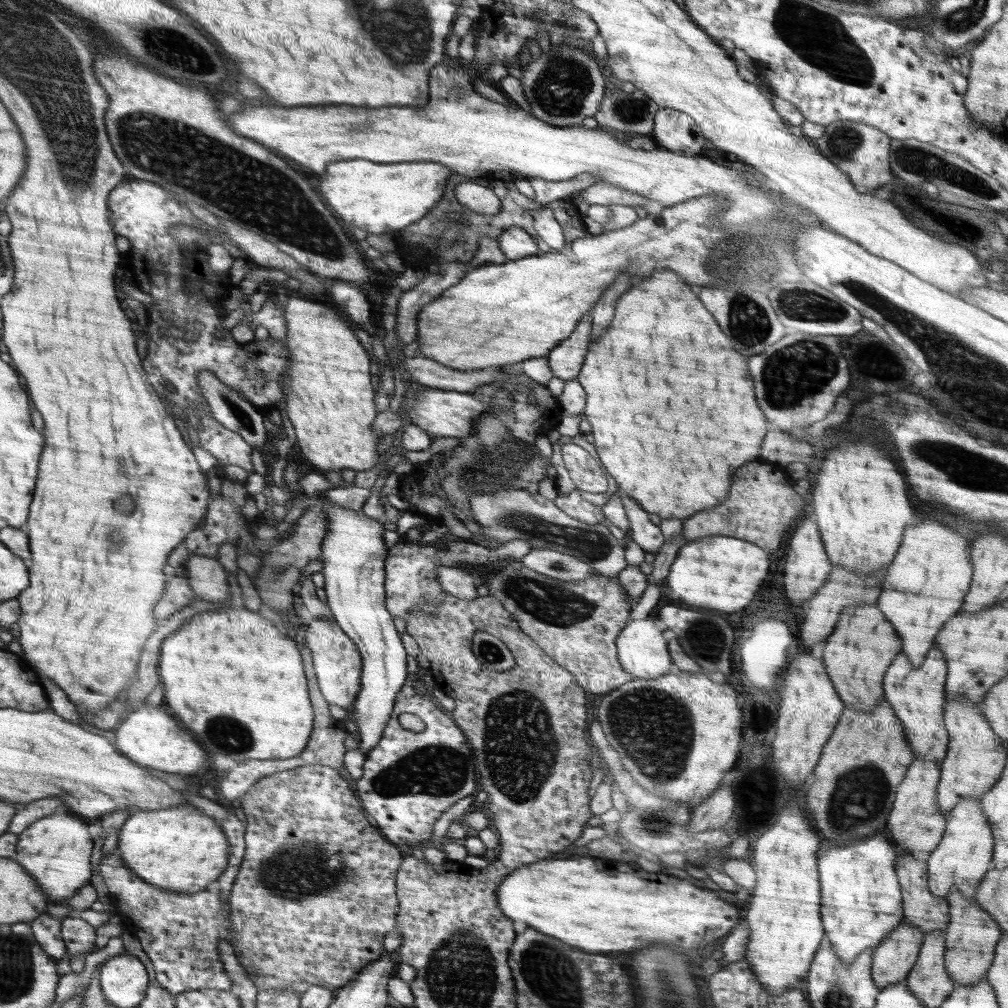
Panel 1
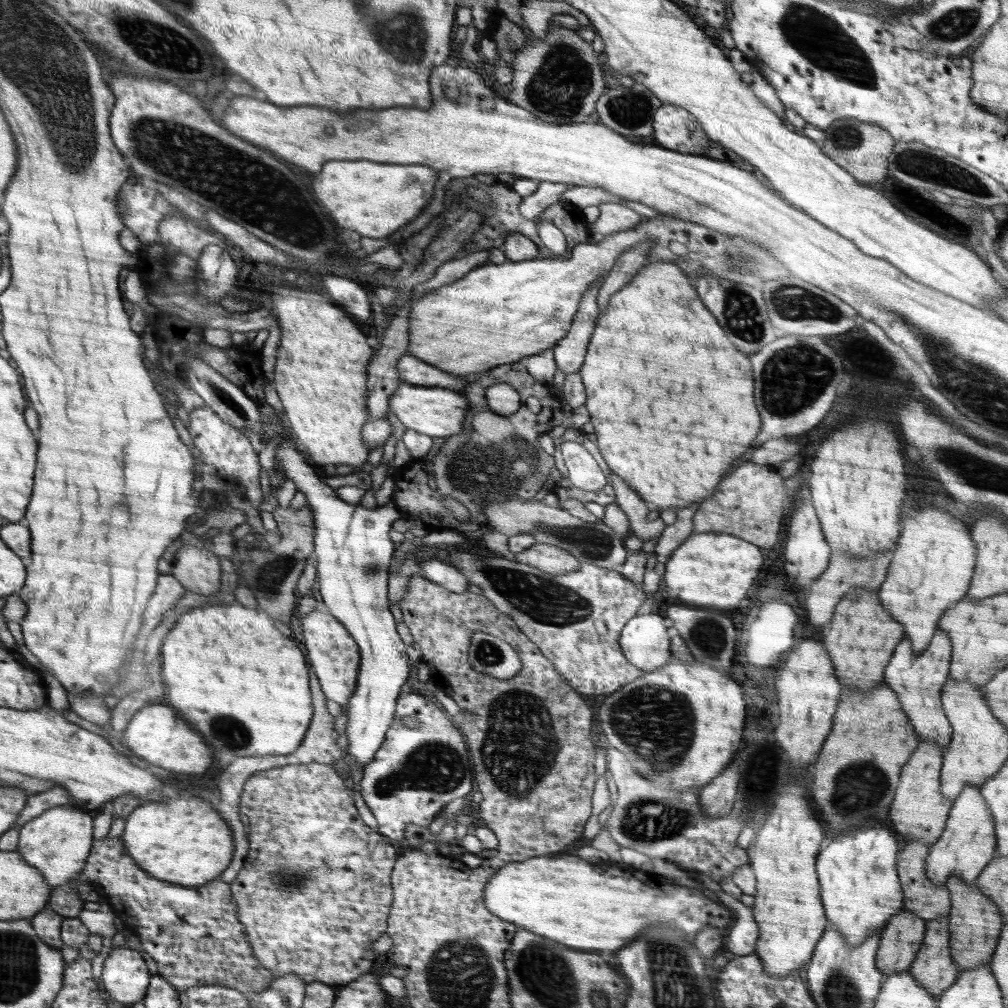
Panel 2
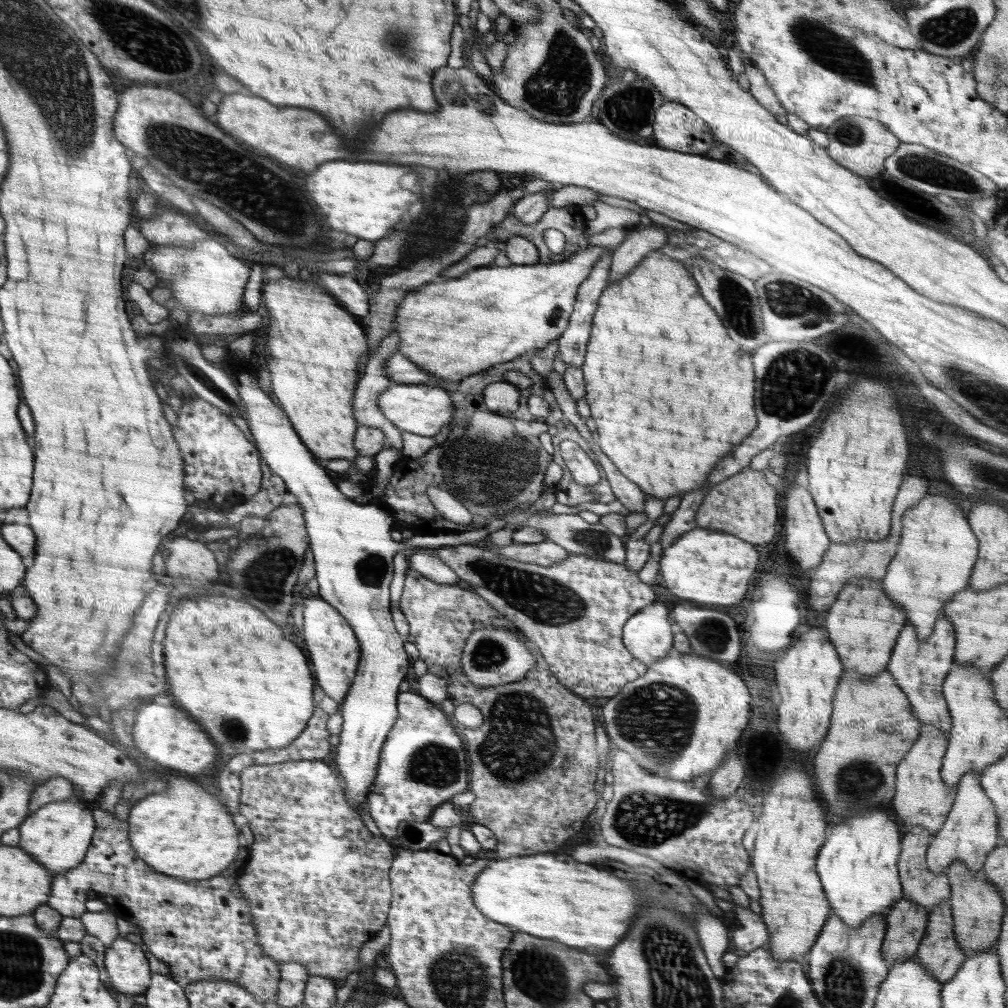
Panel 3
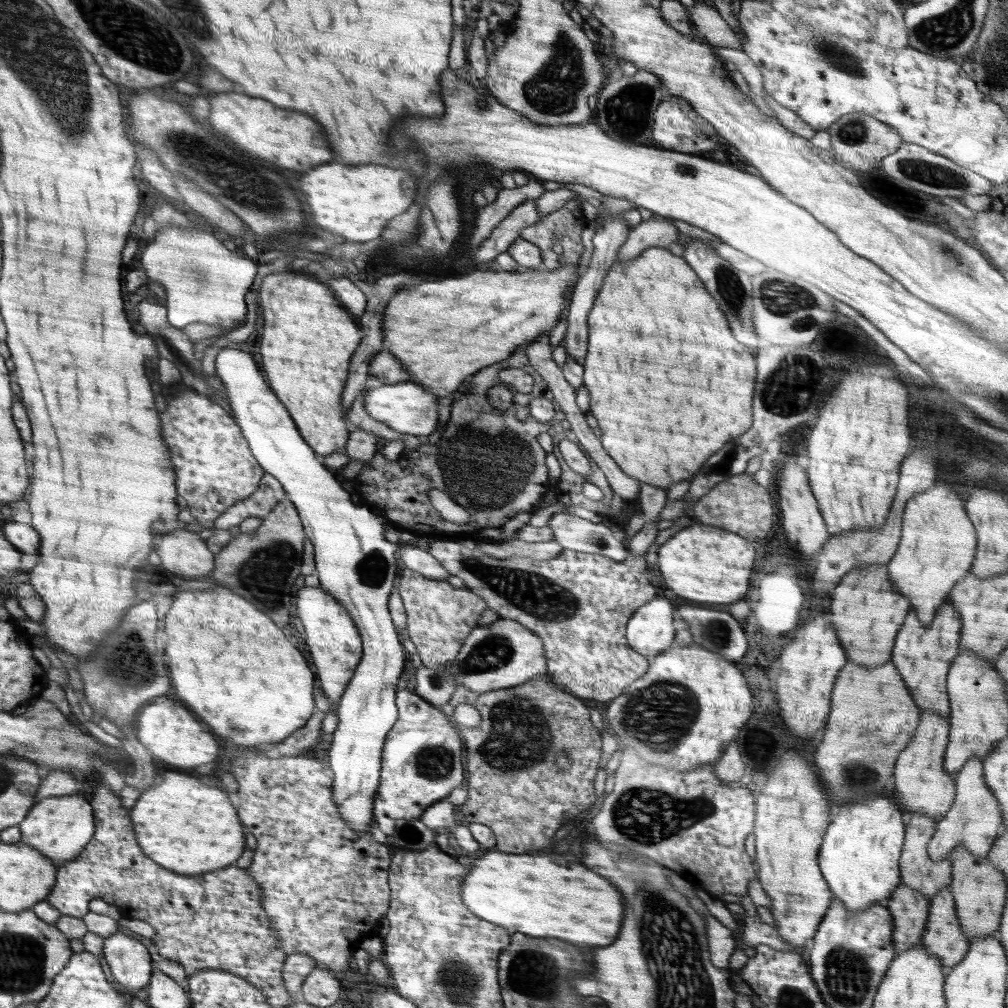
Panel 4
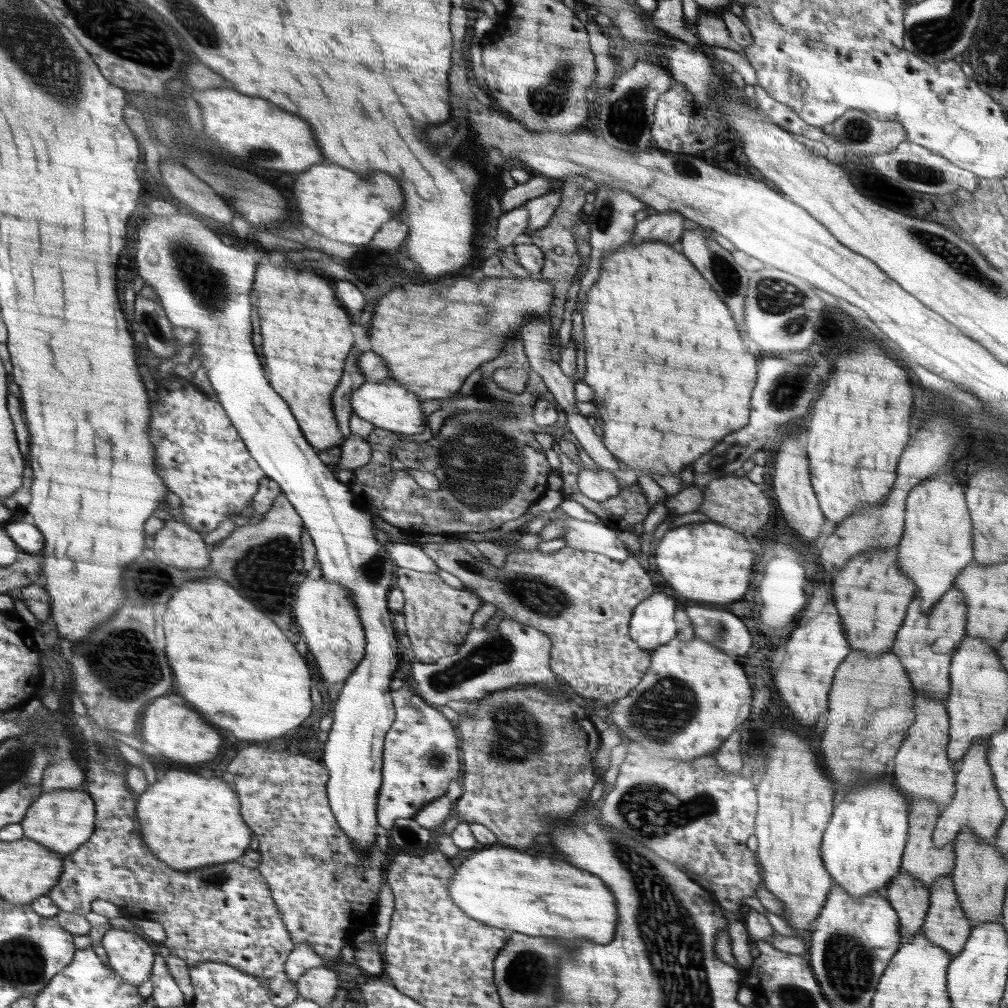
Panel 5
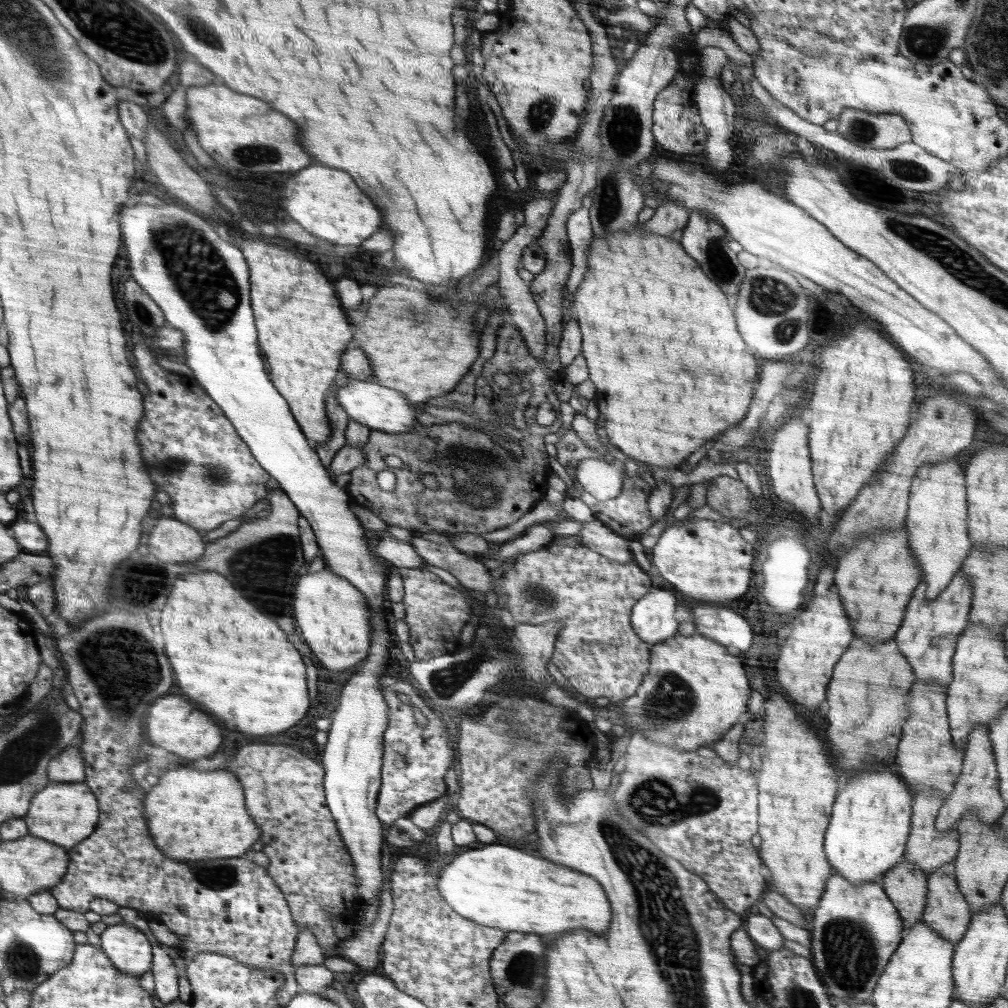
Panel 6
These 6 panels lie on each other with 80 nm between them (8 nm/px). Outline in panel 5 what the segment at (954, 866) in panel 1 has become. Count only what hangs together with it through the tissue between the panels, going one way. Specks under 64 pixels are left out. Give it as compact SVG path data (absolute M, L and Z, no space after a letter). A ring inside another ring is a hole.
M977 738L974 745L970 747L970 751L962 758L960 768L956 772L954 796L950 804L940 812L933 830L934 848L953 844L963 828L969 828L980 841L994 844L998 829L1001 828L1007 812L994 786L992 771L987 763L988 748L989 744L984 743L981 738Z

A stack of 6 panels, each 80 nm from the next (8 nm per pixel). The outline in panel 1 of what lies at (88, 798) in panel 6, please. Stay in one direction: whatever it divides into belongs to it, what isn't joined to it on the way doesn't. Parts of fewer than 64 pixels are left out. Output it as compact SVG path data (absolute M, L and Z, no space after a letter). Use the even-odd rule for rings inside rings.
M52 814L33 822L19 834L14 859L33 877L52 903L71 899L90 878L92 836L76 814Z

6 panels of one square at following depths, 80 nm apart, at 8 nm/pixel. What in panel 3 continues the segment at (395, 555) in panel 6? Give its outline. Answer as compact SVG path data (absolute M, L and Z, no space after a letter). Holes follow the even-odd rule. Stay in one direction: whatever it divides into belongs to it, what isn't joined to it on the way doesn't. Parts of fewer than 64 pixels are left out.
M430 548L414 549L406 556L409 568L417 570L422 576L438 584L456 585L459 576L442 562Z

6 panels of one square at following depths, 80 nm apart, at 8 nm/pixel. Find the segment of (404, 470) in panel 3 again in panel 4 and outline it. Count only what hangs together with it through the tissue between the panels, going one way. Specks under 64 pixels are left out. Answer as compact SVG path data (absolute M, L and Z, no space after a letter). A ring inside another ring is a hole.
M518 347L514 356L509 356L506 360L490 365L484 368L482 372L477 372L472 376L472 386L461 392L461 395L453 402L446 431L441 434L435 444L424 443L414 452L402 452L395 462L388 462L379 452L386 445L387 440L377 436L377 452L373 459L368 461L361 473L352 479L355 483L356 498L360 500L360 505L364 504L370 508L375 508L379 513L386 515L386 518L390 519L395 526L403 530L421 532L425 537L450 536L456 532L473 534L484 528L502 528L510 518L514 518L523 512L530 512L549 490L548 467L545 463L547 452L541 448L536 436L541 432L547 432L551 426L558 428L564 426L564 415L559 410L559 406L555 404L554 399L552 392L547 387L547 382L537 374L530 364L524 347ZM505 368L521 368L530 374L533 379L532 390L529 393L514 391L515 402L512 402L510 409L496 410L494 414L482 412L489 388L501 384L499 371ZM533 398L546 398L554 403L556 416L551 421L544 423L535 421L529 412L530 399ZM433 488L441 490L462 508L465 508L470 515L469 521L466 524L456 524L444 520L431 505L427 496L428 491Z

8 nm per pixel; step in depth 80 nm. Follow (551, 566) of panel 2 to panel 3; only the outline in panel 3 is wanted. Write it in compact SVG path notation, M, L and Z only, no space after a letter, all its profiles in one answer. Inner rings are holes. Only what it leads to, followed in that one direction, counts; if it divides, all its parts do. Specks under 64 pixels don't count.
M546 538L538 544L518 544L517 542L513 542L506 547L490 548L508 558L530 562L538 566L560 564L569 555L569 552L564 550L562 546Z

